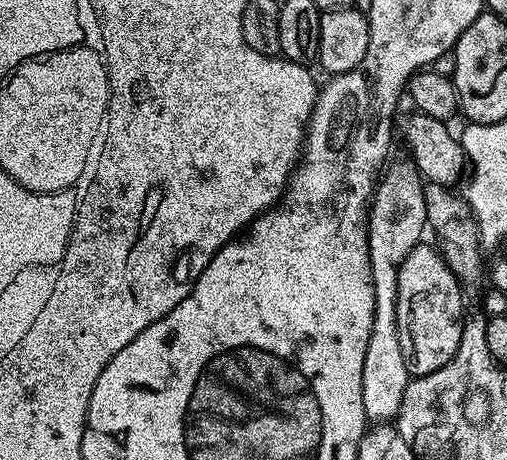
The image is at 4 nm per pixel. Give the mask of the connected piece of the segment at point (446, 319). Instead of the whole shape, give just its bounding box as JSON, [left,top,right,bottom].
[396,242,464,377]

